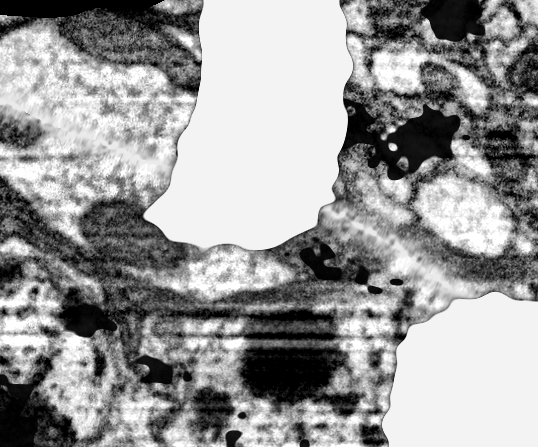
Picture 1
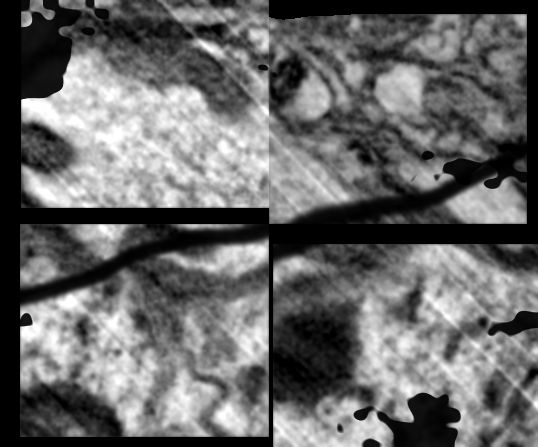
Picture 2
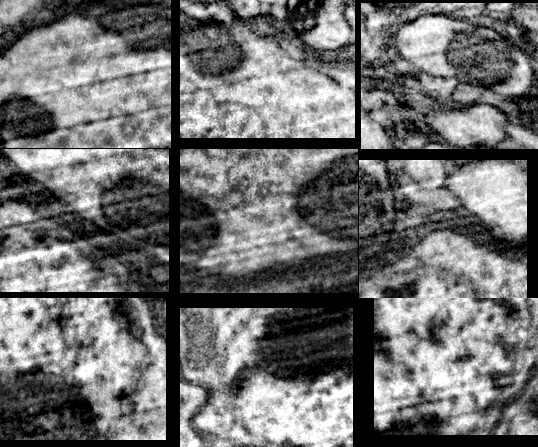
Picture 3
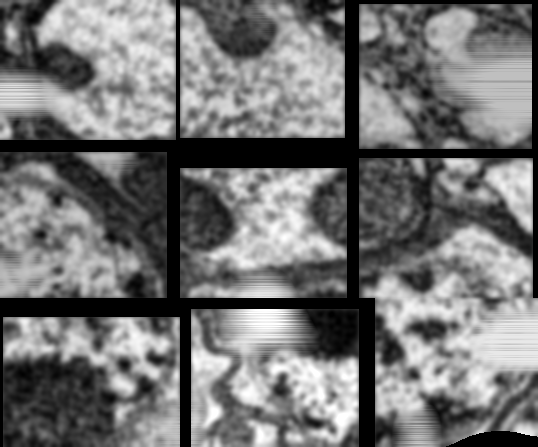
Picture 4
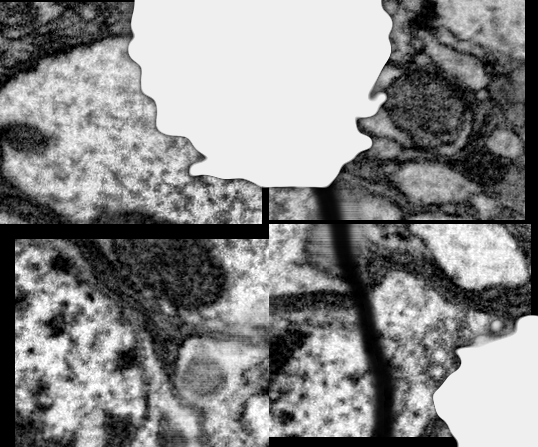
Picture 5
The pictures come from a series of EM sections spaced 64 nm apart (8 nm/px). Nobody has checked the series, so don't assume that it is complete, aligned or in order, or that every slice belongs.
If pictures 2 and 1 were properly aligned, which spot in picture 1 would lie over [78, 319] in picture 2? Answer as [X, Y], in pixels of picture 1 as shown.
[46, 330]

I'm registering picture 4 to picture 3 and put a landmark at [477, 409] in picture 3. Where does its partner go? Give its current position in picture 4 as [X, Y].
[478, 411]

